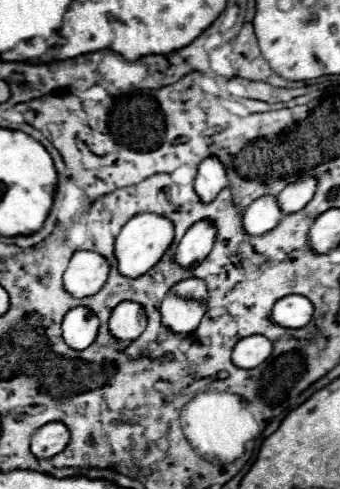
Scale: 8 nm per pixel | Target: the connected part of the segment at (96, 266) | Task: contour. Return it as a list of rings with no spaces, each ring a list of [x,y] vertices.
[[[76,251],[64,273],[64,291],[76,299],[96,295],[106,283],[110,265],[92,251]]]

